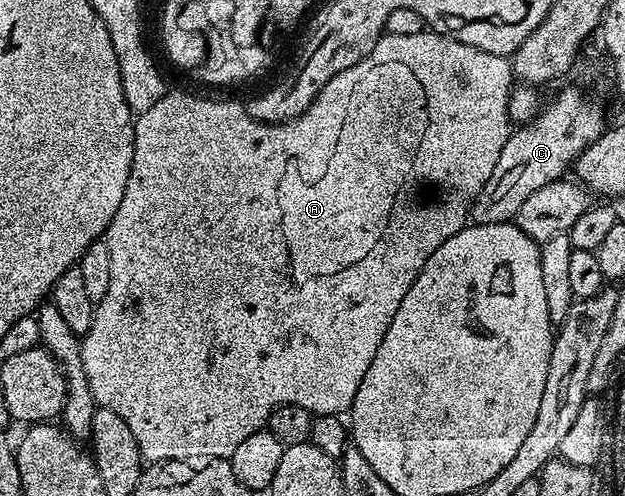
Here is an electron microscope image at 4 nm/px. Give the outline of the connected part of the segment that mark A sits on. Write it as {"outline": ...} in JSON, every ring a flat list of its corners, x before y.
{"outline":[[424,30,420,34,396,34,395,36,383,34,376,42,372,54,356,66,348,66,348,70,337,72,329,82,320,90,320,94,304,110,304,114,297,116,295,120,286,120,282,124,261,124,256,118,252,118,246,112,245,103,237,104,234,100,205,100,202,96,193,96,190,92,167,91,166,95,156,102,149,110,137,113,134,121,134,157,132,158,132,170,128,174,128,186,124,190,124,202,120,202,120,210,116,210,116,218,106,228,104,237,108,246,108,254,112,257,108,281,108,291,104,298,96,301,92,326,88,326,82,342,82,365,84,374,88,378,88,390,92,390,92,398,97,407,104,410,112,410,112,414,120,414,124,422,128,422,128,430,132,430,132,438,136,438,136,446,140,450,143,461,161,462,164,460,189,460,197,462,212,456,224,456,229,458,244,442,244,438,263,431,267,427,269,418,280,406,304,406,314,416,342,416,349,413,352,402,356,398,356,390,360,390,360,382,364,378,368,366,372,366,372,358,376,358,376,350,380,350,380,342,384,342,384,334,388,326,392,326,392,318,396,310,400,310,400,302,404,302,404,294,412,290,412,282,424,270,424,262,452,238,460,229,467,227,470,208,478,199,478,191,488,182,492,175,492,169,500,158,500,151,504,150,504,143,508,142,512,131,510,115,510,94,512,91,512,64,505,56,488,54,476,46,468,46,451,36,443,36,437,30]]}

